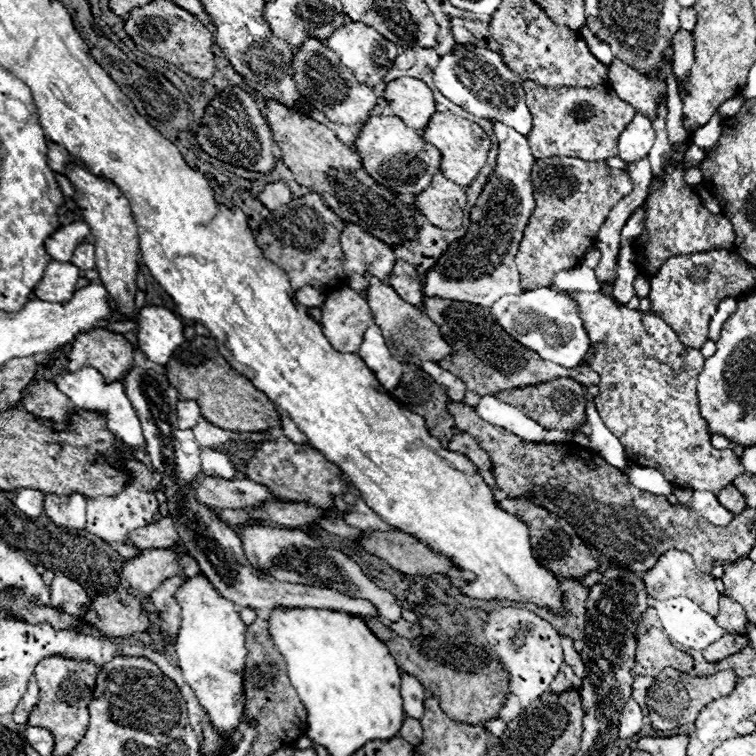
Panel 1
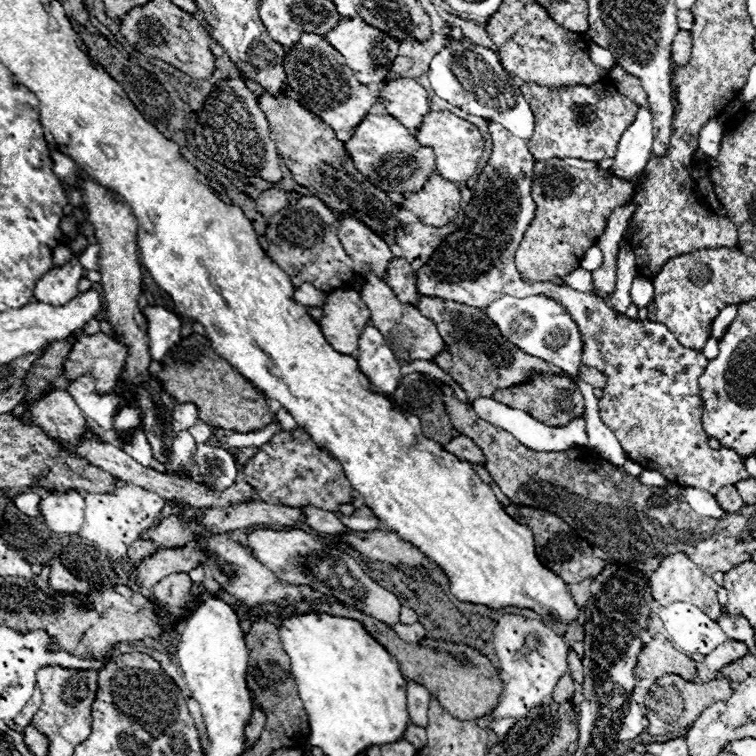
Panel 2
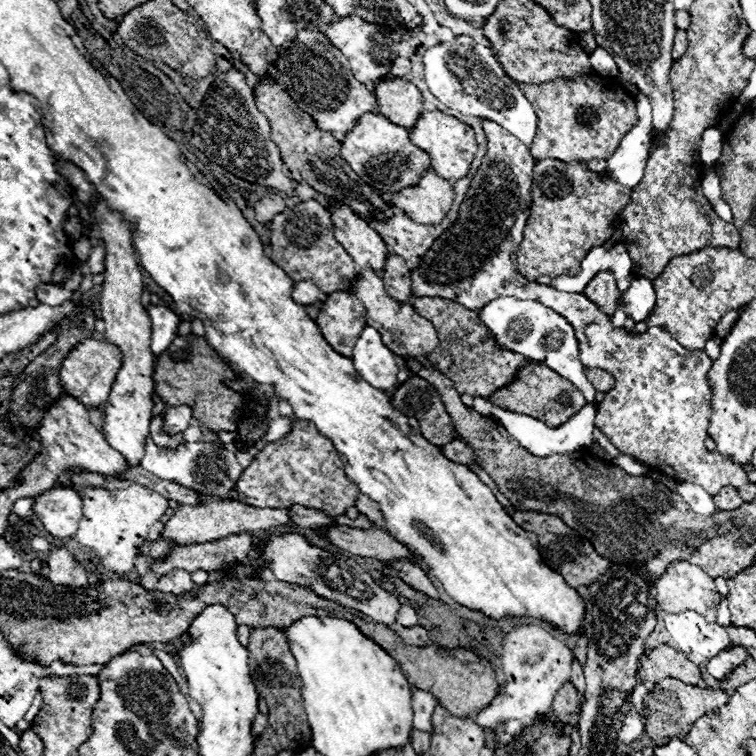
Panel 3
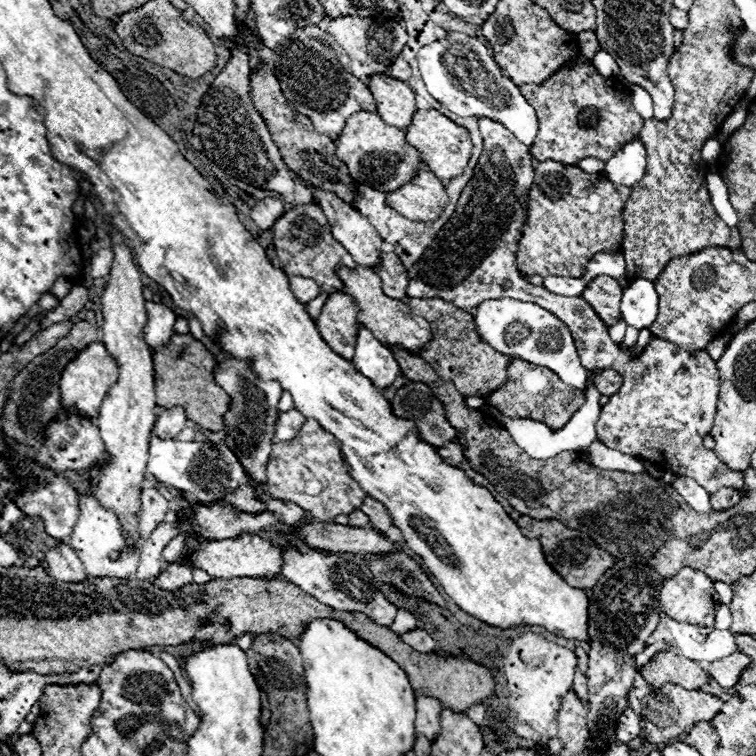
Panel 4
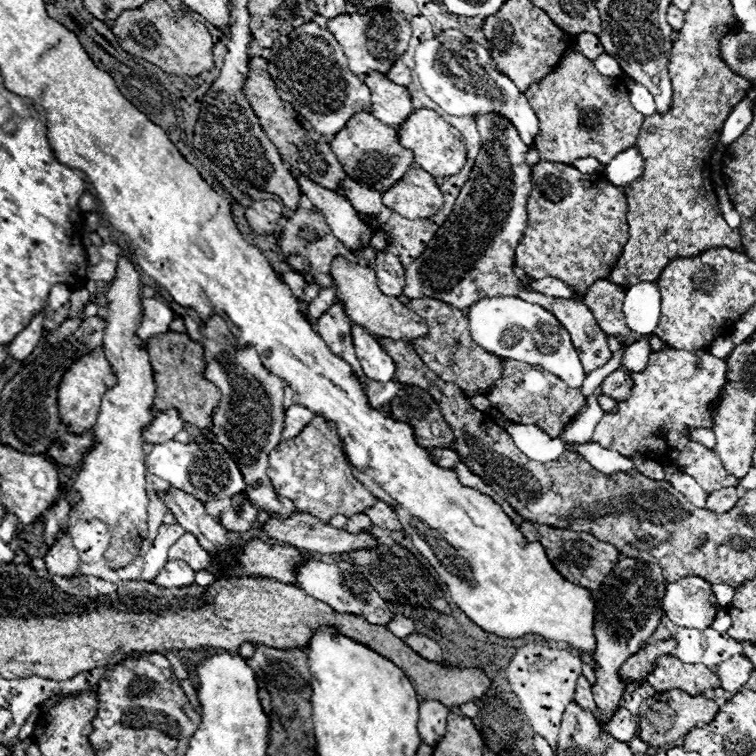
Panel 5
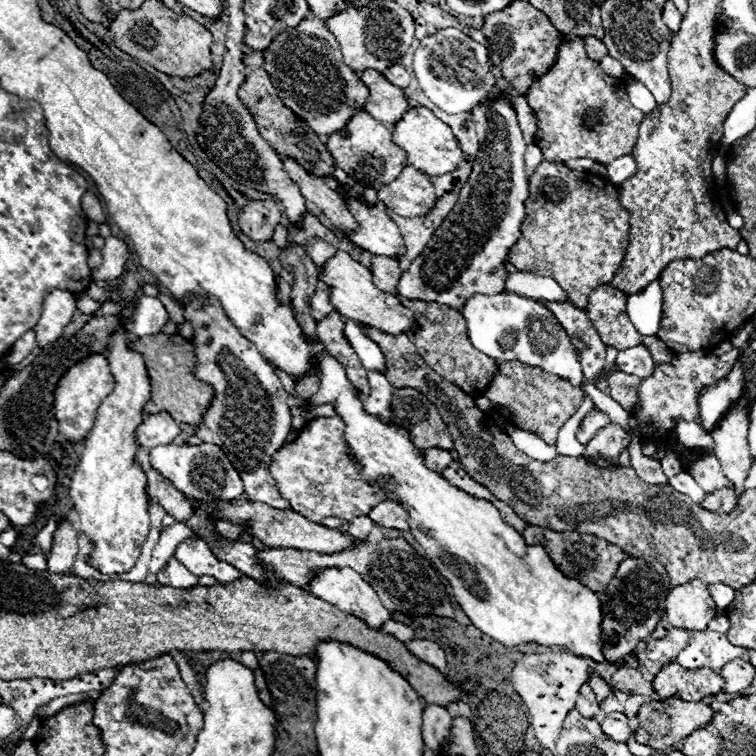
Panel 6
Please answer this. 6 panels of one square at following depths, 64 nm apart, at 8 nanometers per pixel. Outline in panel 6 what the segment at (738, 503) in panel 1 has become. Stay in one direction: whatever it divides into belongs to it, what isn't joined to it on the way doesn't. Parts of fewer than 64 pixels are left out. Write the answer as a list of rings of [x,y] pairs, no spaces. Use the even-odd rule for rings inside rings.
[[[722,488],[718,492],[706,494],[706,500],[702,502],[702,508],[710,510],[710,512],[718,512],[718,514],[728,514],[736,508],[736,492],[732,488]]]

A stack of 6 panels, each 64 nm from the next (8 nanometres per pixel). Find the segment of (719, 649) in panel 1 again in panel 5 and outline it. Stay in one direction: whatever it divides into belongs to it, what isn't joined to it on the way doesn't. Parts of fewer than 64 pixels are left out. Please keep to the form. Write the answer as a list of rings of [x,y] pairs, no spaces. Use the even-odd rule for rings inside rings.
[[[742,654],[732,656],[730,660],[718,664],[714,670],[714,674],[720,678],[720,686],[728,692],[738,692],[746,684],[750,672],[752,672],[752,664]]]

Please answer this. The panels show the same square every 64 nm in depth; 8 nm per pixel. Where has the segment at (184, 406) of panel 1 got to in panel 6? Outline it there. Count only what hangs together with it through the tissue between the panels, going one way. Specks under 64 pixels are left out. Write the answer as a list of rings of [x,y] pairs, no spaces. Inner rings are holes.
[[[168,412],[150,414],[138,426],[138,442],[144,448],[170,444],[178,434],[180,434],[180,426]]]

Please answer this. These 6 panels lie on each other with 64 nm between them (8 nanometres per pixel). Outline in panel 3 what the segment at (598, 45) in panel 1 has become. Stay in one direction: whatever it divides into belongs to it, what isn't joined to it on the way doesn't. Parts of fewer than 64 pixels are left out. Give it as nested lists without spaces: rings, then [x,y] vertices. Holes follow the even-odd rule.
[[[600,46],[590,54],[590,64],[592,64],[594,72],[600,76],[616,76],[618,74],[618,66],[616,66],[614,58]]]

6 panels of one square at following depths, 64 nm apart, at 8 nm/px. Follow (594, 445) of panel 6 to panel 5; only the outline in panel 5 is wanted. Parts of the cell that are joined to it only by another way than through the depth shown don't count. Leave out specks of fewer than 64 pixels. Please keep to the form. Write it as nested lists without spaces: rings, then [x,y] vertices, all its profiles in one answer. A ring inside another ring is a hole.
[[[666,346],[662,352],[650,352],[648,366],[642,372],[630,372],[634,388],[628,400],[618,402],[616,414],[604,414],[594,430],[594,442],[620,454],[646,454],[656,462],[666,460],[678,466],[680,472],[694,476],[698,484],[710,494],[720,488],[738,486],[738,478],[728,474],[720,458],[690,440],[690,428],[712,428],[710,406],[718,400],[718,394],[726,382],[726,360],[714,358],[706,350],[684,352]]]

